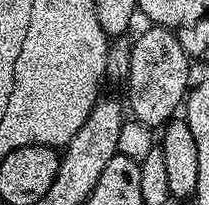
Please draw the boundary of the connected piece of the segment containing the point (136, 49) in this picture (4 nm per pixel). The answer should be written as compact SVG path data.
M153 25L147 28L142 36L138 35L134 39L132 45L131 72L124 82L126 88L130 88L127 89L125 98L128 100L129 114L135 120L158 129L175 118L183 106L192 83L192 78L190 79L192 60L180 45L180 41L176 41L176 37L168 29Z

